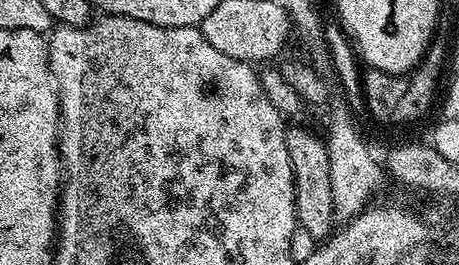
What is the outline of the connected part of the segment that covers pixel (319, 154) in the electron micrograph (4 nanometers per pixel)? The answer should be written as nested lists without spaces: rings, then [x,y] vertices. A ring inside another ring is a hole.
[[[306,126],[286,127],[286,143],[288,156],[292,160],[294,187],[296,188],[296,216],[299,227],[307,230],[317,240],[329,239],[336,226],[334,204],[332,198],[332,164],[328,156],[328,148],[321,137],[317,138]]]

